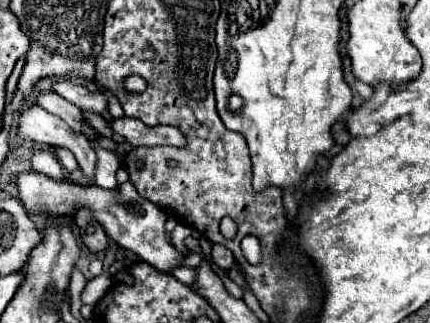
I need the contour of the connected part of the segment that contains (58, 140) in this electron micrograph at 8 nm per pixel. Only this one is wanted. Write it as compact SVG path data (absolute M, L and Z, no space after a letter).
M31 105L19 113L17 137L23 141L35 141L45 145L67 147L75 157L79 167L87 177L95 175L95 151L89 147L89 141L67 123L61 123L55 115L47 113L39 105Z

